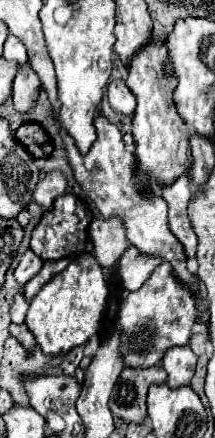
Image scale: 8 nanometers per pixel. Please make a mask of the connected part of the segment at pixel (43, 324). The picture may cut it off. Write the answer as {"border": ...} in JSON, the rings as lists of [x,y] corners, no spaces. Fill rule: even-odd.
{"border":[[[89,252],[77,254],[71,264],[53,276],[39,294],[31,300],[25,324],[33,332],[39,348],[45,354],[59,356],[75,346],[83,346],[99,332],[101,316],[107,307],[109,288],[95,256]]]}

